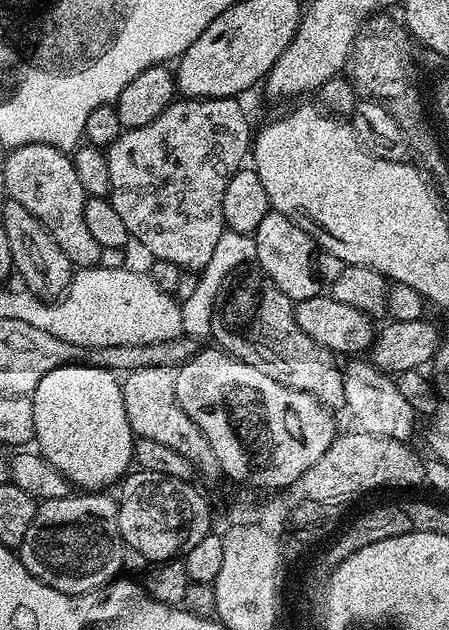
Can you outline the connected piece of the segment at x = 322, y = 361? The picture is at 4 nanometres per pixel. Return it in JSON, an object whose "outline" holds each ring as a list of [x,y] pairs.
{"outline":[[[241,268],[226,276],[217,294],[215,314],[212,317],[212,328],[219,349],[233,354],[238,360],[246,360],[258,372],[262,372],[278,388],[288,394],[304,399],[317,414],[332,418],[348,414],[348,397],[346,396],[345,363],[335,358],[333,351],[322,344],[314,344],[310,336],[304,336],[298,328],[292,326],[285,314],[285,303],[282,295],[266,275],[255,268]]]}

